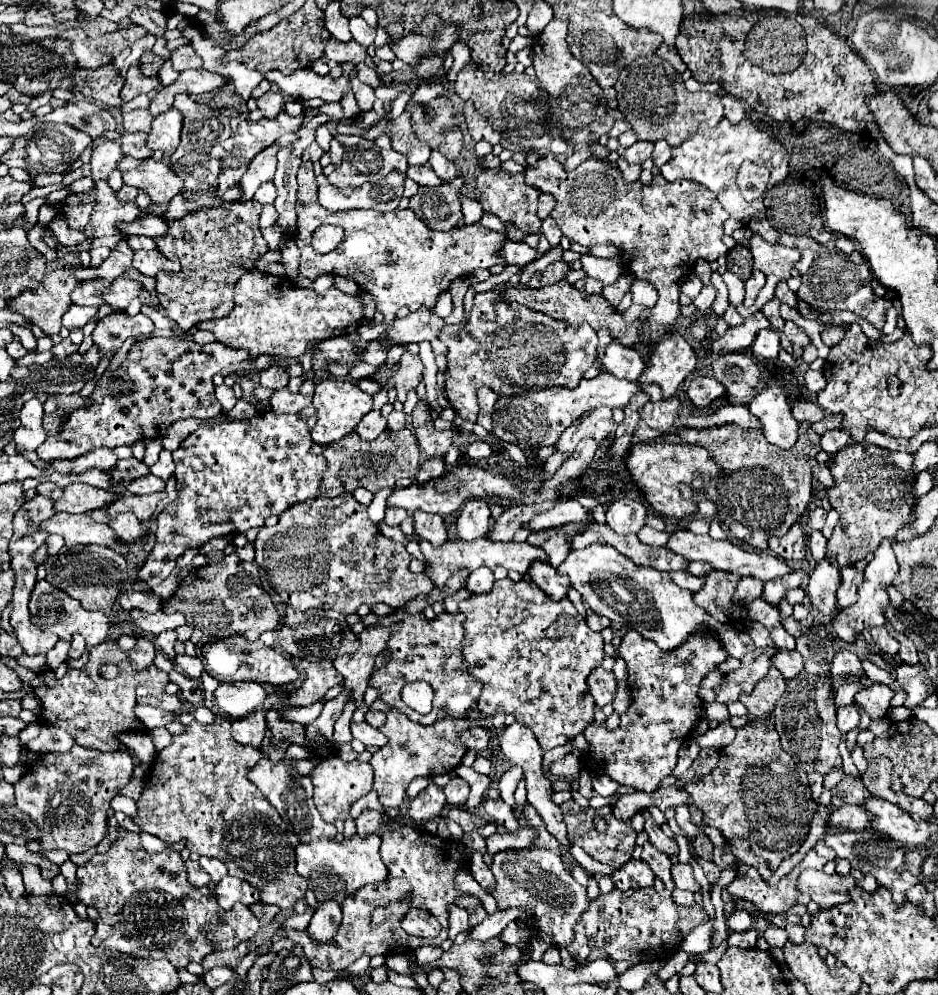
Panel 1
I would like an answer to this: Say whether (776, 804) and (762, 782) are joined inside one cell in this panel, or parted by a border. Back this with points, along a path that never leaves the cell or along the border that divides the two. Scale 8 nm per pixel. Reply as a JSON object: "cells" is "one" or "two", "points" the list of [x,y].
{"cells":"one","points":[[771,793]]}

